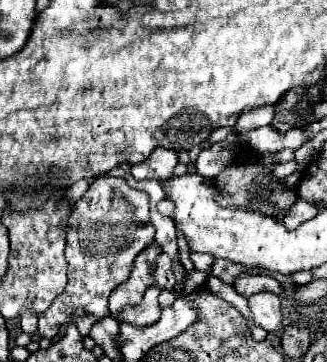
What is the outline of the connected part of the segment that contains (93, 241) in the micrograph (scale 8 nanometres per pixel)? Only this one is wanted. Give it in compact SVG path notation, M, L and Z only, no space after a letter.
M105 176L103 182L105 182L103 188L107 188L107 208L103 208L103 206L97 208L93 204L89 206L89 204L85 204L85 200L79 200L73 206L73 212L79 212L77 218L87 220L87 222L67 222L67 226L65 226L65 240L67 240L65 256L67 256L67 264L69 264L69 270L67 270L69 282L67 282L61 298L55 298L53 304L45 312L37 314L37 318L39 318L37 332L45 338L57 336L57 326L65 324L77 308L83 308L85 314L95 316L95 320L107 318L109 316L109 302L107 300L109 300L111 292L127 280L127 276L131 274L131 268L133 268L133 260L139 256L139 252L143 252L149 244L153 244L155 228L153 228L151 218L149 218L149 194L143 190L131 188L125 178Z

